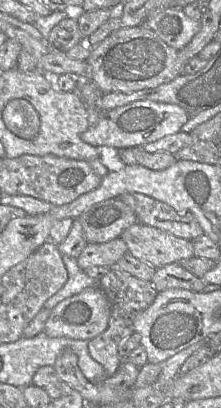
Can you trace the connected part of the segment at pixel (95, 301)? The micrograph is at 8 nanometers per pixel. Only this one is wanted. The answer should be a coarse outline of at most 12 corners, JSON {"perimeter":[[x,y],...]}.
{"perimeter":[[96,285],[58,303],[43,332],[89,341],[107,329]]}

